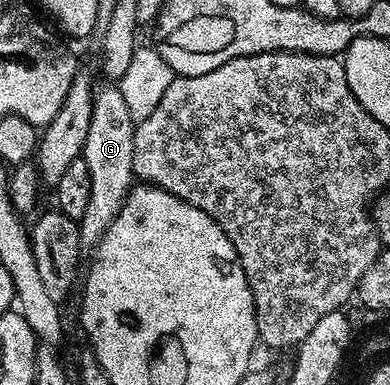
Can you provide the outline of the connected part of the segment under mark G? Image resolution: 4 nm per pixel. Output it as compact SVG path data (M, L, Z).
M113 83L105 84L109 85L98 86L94 90L91 122L82 153L91 176L90 200L87 202L86 214L78 222L80 241L82 246L87 249L94 248L106 233L107 227L122 209L122 204L135 179L133 163L136 124L131 119L119 87Z

